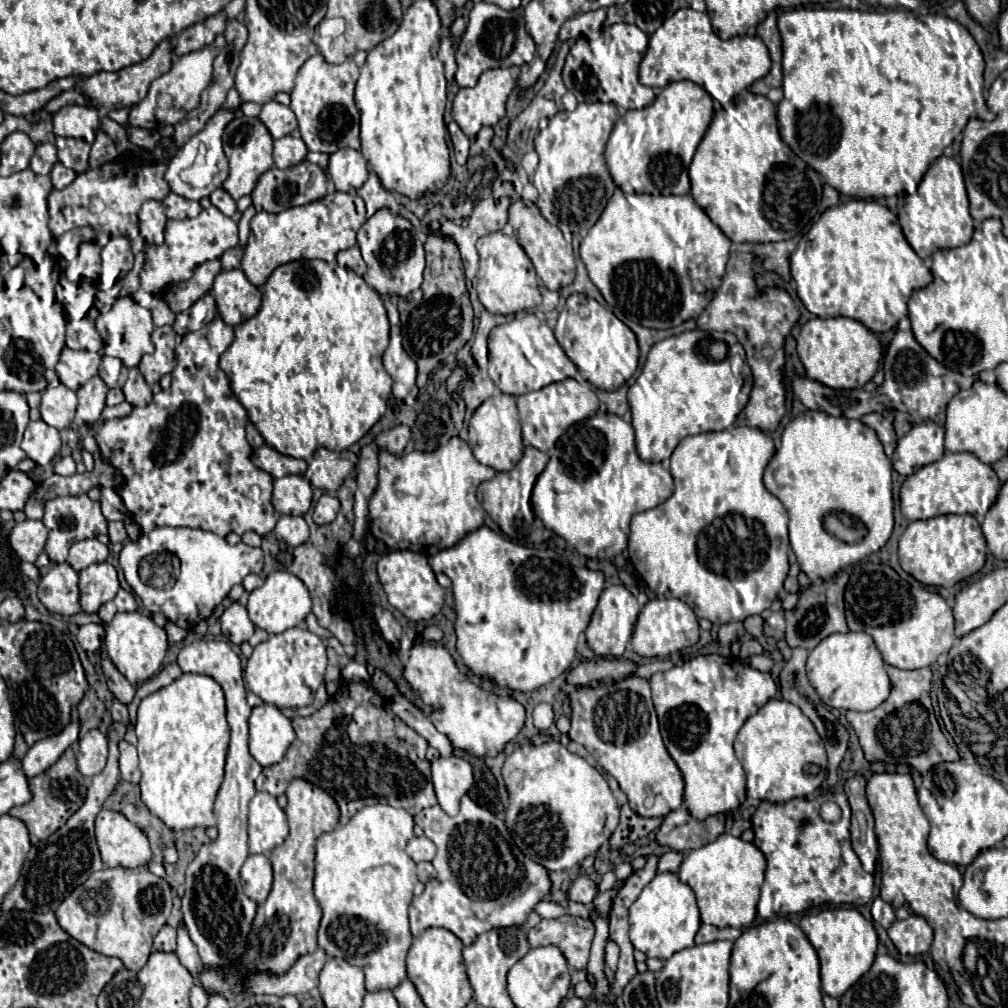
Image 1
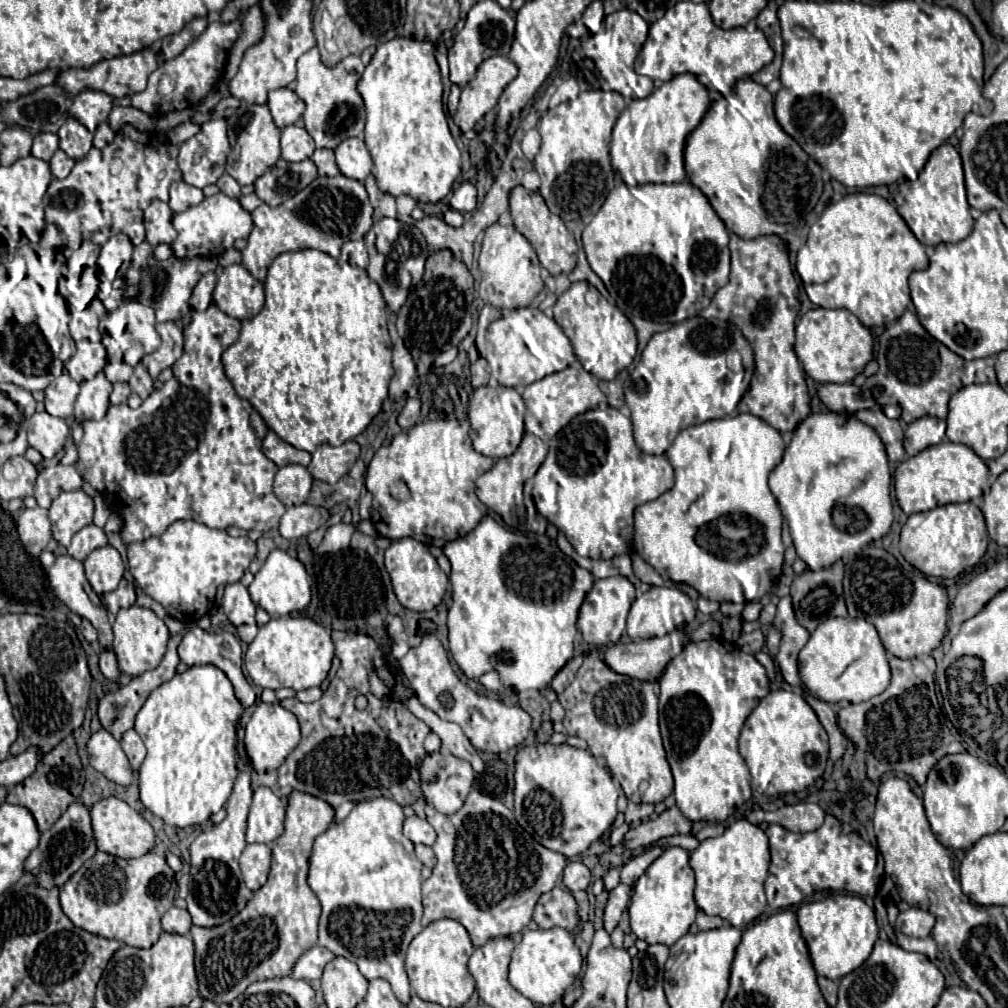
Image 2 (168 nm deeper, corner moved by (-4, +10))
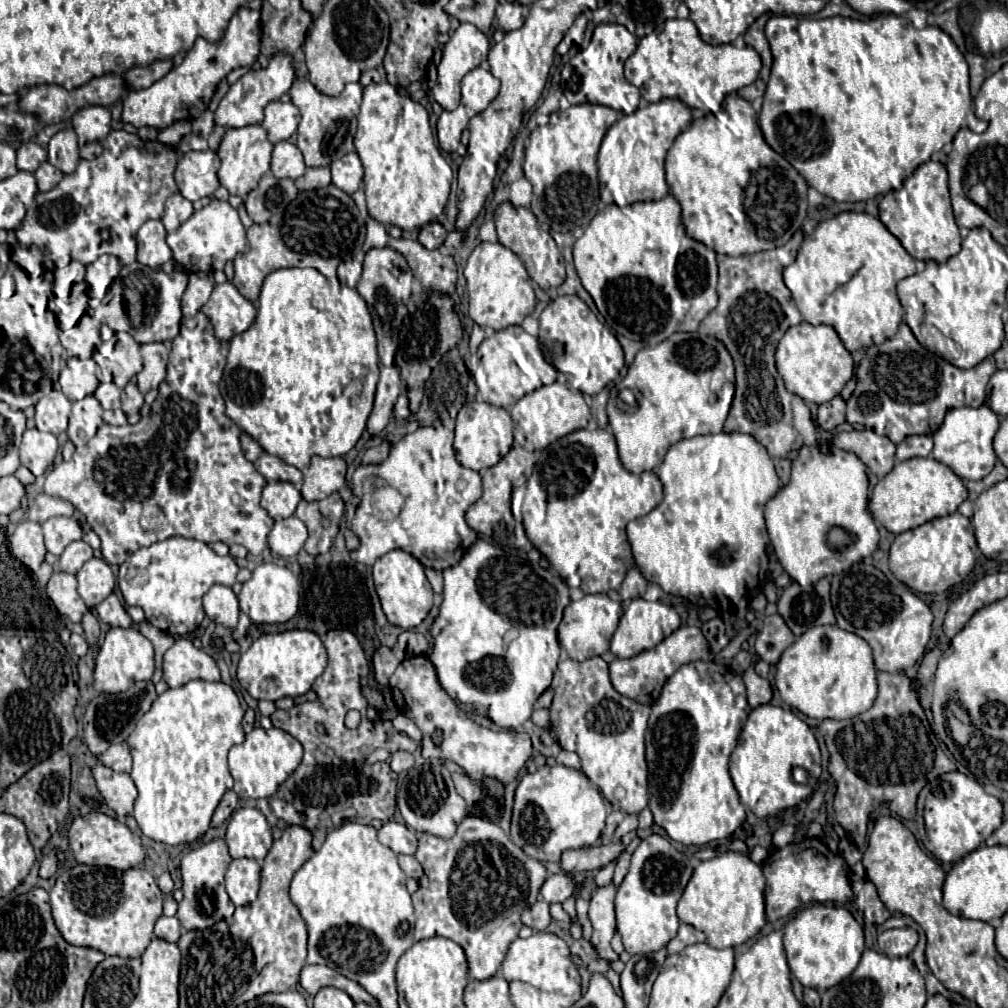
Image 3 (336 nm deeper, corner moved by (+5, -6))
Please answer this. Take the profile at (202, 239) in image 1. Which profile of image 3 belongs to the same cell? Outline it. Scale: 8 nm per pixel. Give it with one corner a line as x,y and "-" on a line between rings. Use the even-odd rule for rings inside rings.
211,200
205,208
193,212
193,216
183,222
175,232
167,234
167,244
173,250
173,260
185,272
199,272
199,270
223,270
225,262
233,260
237,252
247,252
249,242
245,236
245,228
239,220
239,214
229,202

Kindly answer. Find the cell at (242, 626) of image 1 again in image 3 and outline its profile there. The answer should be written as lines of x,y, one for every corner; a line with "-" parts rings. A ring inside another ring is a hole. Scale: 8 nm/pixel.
211,586
207,596
203,596
203,606
205,614
215,622
225,628
235,630
239,622
239,602
235,592
229,586

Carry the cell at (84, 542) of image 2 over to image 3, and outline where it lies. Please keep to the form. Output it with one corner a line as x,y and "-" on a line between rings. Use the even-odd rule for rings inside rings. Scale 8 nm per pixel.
83,540
71,542
59,558
59,570
69,572
69,574
77,574
81,570
81,566
91,558
93,558
93,548
89,544
85,544

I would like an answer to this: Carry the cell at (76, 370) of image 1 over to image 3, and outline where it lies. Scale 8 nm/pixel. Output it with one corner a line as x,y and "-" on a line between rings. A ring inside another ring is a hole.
69,358
65,370
59,376
59,384
61,384
63,394
71,402
81,400
87,394
93,394
95,388
99,386
99,380
95,376
95,362

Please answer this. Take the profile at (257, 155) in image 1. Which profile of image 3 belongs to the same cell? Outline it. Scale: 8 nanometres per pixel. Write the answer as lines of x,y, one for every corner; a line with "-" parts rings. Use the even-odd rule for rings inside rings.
259,124
253,126
243,126
243,128
227,128
221,144
219,144
219,158
221,158
221,168
217,172
219,182
223,188
229,190
229,194
245,198
251,190
257,188
261,176
269,172
269,162
271,162
271,152
273,144
267,140
267,132

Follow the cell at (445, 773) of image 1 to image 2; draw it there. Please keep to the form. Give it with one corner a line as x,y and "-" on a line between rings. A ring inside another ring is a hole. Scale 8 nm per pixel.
432,752
420,764
420,788
426,802
450,816
458,812
474,784
474,770
468,762
450,752

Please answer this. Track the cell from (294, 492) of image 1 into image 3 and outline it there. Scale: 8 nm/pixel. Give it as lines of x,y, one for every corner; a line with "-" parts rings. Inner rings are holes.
273,482
263,488
261,506
273,520
283,520
295,514
301,502
301,492
291,482

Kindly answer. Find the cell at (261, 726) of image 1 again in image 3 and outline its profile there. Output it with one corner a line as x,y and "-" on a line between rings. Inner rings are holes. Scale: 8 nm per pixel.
255,726
245,736
245,742
229,750
229,770
235,780
233,790
241,800
249,800
249,798
257,800
257,798
273,796
277,786
299,766
301,756
303,756
303,748
291,734
279,728
265,730
261,726

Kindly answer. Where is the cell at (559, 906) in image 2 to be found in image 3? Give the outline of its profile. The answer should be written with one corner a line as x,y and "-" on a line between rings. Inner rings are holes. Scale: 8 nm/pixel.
539,898
531,908
527,908
521,916
523,924
527,924
531,930
545,930
551,924
551,914
549,914
549,904

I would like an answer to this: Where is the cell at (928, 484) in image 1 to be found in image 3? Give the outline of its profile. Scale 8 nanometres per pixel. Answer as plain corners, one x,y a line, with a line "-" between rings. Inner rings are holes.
911,458
905,462
897,462
895,468
879,480
879,484
871,492
869,508
875,520
881,522
889,532
901,534
933,518
957,512
959,504
965,502
967,496
967,486
949,466
937,462
935,458

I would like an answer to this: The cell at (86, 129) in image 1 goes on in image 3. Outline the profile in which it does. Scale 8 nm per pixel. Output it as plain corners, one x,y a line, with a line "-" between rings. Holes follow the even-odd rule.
87,106
73,114
73,130
79,136
79,144
103,140
111,130
111,112
103,106

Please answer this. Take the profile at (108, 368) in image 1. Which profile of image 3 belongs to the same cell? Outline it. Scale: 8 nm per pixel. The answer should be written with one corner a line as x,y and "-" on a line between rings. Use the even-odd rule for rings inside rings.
113,382
99,384
99,388
95,390
95,398
101,402
101,406
103,406
105,410
107,410
107,408
119,408
119,406
121,406
119,396
121,396
121,390
119,390

